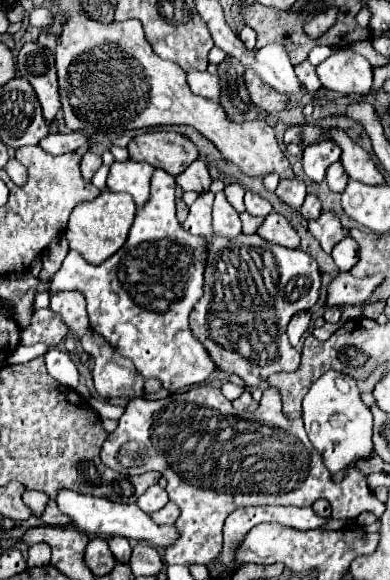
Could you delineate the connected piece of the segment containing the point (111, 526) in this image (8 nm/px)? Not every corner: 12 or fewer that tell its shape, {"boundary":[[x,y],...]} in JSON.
{"boundary":[[61,489],[55,497],[71,527],[91,537],[177,539],[137,505]]}

